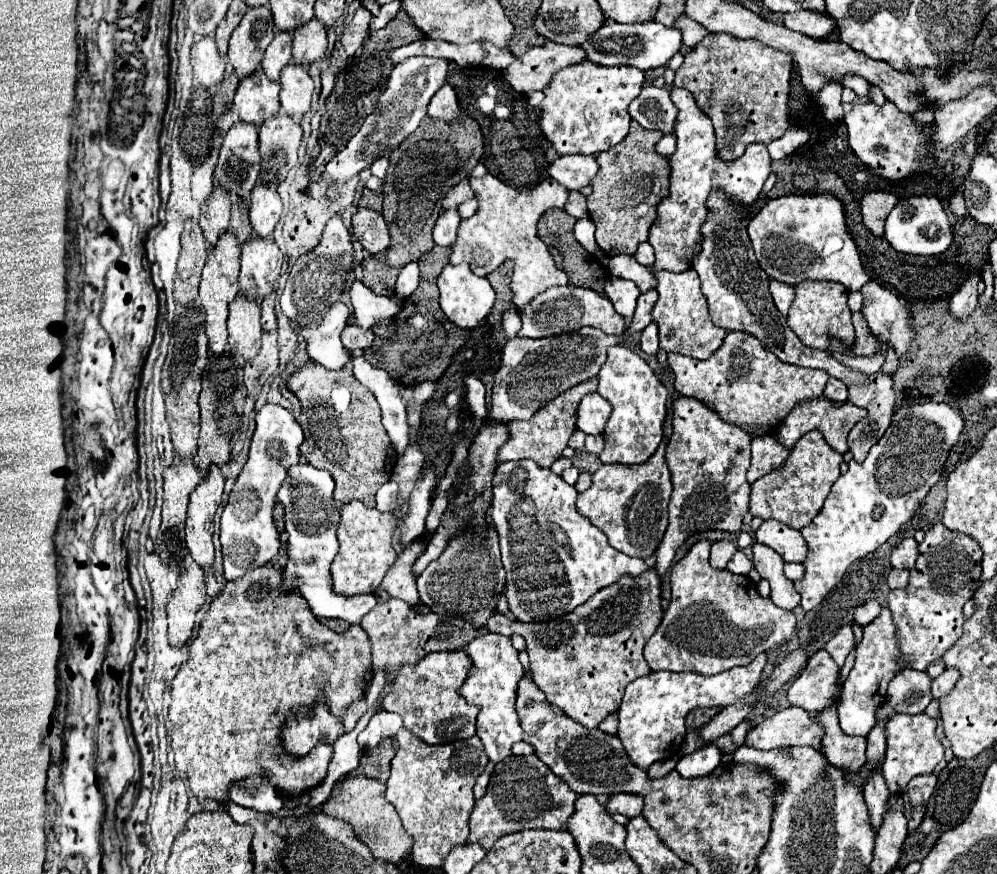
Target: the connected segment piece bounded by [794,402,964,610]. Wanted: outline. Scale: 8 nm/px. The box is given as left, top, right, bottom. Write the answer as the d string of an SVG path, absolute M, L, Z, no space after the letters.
M912 404L894 412L886 434L874 444L864 462L850 462L848 472L838 476L822 510L800 532L808 544L806 574L794 586L802 596L804 610L816 608L842 580L850 564L878 546L908 522L928 490L940 480L950 448L962 432L964 420L946 404Z

